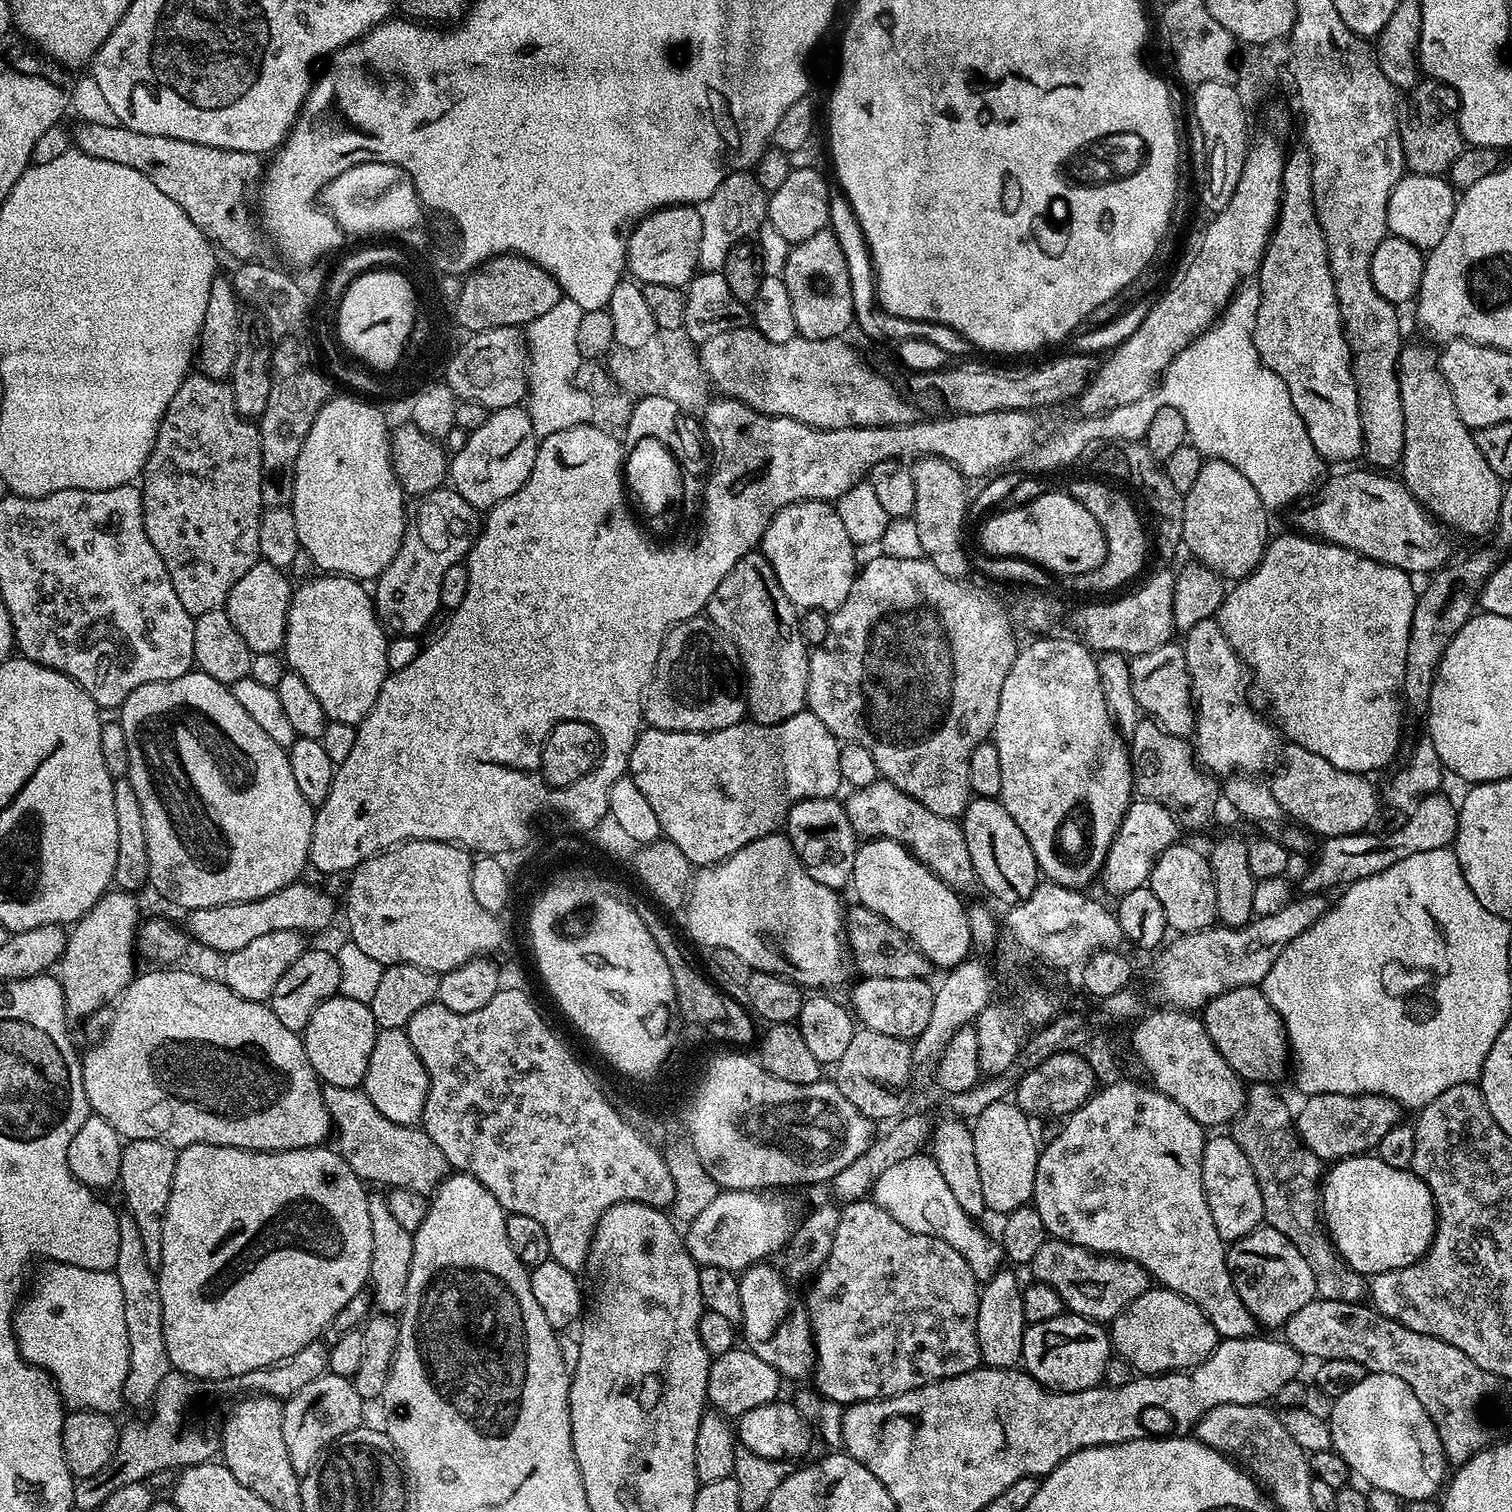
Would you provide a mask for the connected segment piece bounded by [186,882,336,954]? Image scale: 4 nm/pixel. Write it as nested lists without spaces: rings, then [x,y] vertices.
[[[304,883],[287,884],[282,886],[282,890],[274,890],[274,894],[266,894],[266,898],[191,909],[187,913],[186,931],[195,943],[197,940],[220,952],[219,954],[242,950],[242,946],[247,946],[249,942],[254,942],[265,934],[274,934],[274,930],[305,934],[320,932],[331,926],[332,919],[336,916],[336,904],[322,889]]]

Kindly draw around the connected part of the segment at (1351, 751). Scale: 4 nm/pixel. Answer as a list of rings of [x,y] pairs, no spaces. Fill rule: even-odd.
[[[1292,532],[1286,533],[1285,536],[1273,535],[1269,539],[1268,548],[1256,569],[1244,579],[1235,581],[1227,589],[1214,619],[1220,624],[1222,634],[1226,634],[1226,642],[1230,642],[1232,649],[1244,661],[1245,669],[1250,673],[1251,679],[1252,676],[1256,679],[1261,694],[1268,699],[1268,708],[1272,711],[1271,719],[1275,727],[1283,735],[1285,732],[1291,743],[1310,750],[1310,754],[1318,754],[1318,758],[1326,758],[1326,762],[1330,762],[1330,766],[1338,770],[1373,774],[1372,772],[1378,771],[1379,768],[1386,767],[1400,748],[1400,715],[1406,712],[1406,705],[1402,699],[1406,674],[1406,642],[1410,634],[1410,622],[1414,618],[1417,585],[1412,585],[1413,577],[1409,573],[1394,566],[1371,560],[1337,544]]]

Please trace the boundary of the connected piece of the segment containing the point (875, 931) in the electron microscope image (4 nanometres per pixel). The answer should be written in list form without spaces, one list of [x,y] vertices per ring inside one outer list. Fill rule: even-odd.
[[[863,906],[849,907],[846,912],[846,943],[851,963],[860,971],[861,977],[870,978],[910,978],[923,980],[929,974],[928,959],[913,946],[902,930],[898,930],[886,918],[874,914],[874,910]]]

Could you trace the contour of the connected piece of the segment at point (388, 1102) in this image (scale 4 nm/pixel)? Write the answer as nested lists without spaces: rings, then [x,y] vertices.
[[[380,1028],[377,1031],[362,1087],[370,1102],[378,1106],[378,1114],[390,1118],[390,1122],[416,1126],[423,1121],[428,1097],[428,1075],[426,1066],[422,1066],[422,1058],[418,1058],[418,1050],[410,1046],[405,1029]]]

